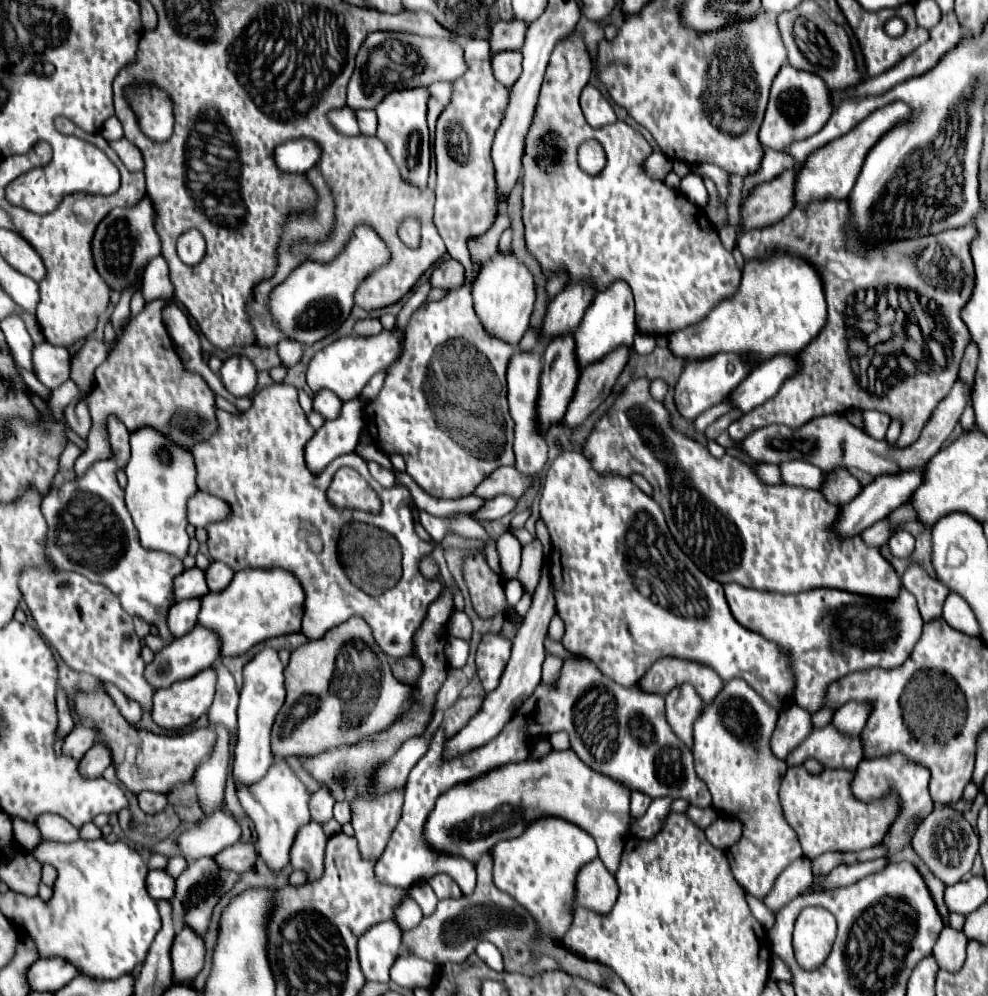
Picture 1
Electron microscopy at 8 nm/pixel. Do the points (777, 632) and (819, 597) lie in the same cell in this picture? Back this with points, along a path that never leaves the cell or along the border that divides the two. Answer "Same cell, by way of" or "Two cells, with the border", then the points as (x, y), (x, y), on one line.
Same cell, by way of (803, 620)

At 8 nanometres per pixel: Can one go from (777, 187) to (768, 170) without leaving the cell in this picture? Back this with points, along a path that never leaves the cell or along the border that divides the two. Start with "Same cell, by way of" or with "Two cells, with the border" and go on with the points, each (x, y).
Two cells, with the border (741, 207), (751, 196), (755, 187), (770, 181), (786, 170), (798, 168)

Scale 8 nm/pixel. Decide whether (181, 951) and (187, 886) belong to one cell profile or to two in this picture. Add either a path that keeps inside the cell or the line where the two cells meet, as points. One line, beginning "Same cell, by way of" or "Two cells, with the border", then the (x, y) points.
Two cells, with the border (183, 924), (190, 926), (191, 929), (194, 929), (195, 931), (197, 931), (198, 934), (202, 935)

